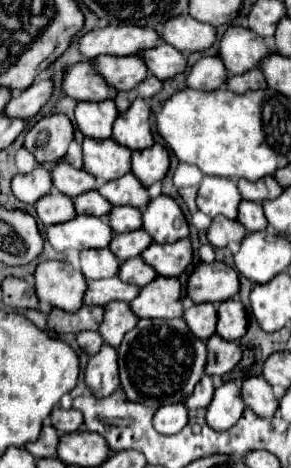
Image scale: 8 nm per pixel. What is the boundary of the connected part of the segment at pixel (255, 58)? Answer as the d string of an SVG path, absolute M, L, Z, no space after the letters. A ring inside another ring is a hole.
M229 26L219 40L219 58L223 60L229 76L259 66L259 60L271 52L273 50L265 46L263 38L243 26Z

